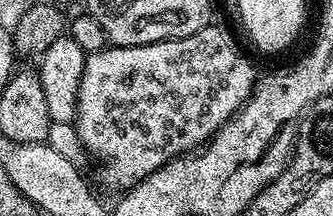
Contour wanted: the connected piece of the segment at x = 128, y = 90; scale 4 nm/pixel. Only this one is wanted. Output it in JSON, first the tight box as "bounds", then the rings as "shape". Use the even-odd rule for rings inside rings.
{"bounds":[75,23,259,191],"shape":[[[216,23],[203,26],[195,35],[187,35],[179,39],[170,41],[160,41],[159,43],[147,43],[146,45],[113,45],[88,54],[83,67],[83,79],[79,83],[79,95],[77,96],[77,116],[75,118],[75,132],[83,143],[83,147],[93,156],[101,157],[101,181],[109,189],[124,191],[133,188],[147,175],[159,171],[168,161],[174,161],[177,157],[184,157],[185,154],[194,152],[214,137],[233,118],[234,113],[249,100],[253,93],[253,87],[258,80],[259,73],[253,70],[253,65],[241,54],[239,46],[233,42],[233,37],[225,29],[220,29]]]}

